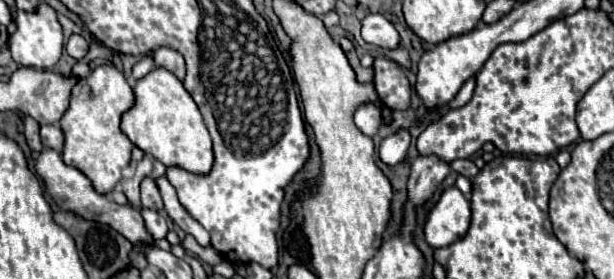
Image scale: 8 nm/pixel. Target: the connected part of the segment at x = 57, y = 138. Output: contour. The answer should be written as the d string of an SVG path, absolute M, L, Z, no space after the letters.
M43 125L41 127L41 143L43 147L61 151L63 149L63 131L57 125Z

